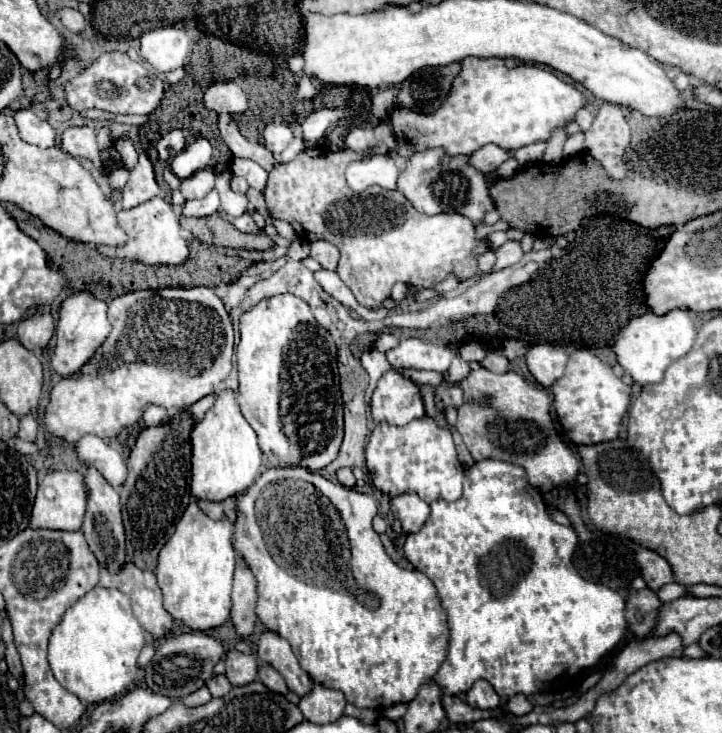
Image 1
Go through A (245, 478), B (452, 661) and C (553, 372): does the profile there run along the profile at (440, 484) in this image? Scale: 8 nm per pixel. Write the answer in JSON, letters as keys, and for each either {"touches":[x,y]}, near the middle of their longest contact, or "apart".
{"A":"apart","B":{"touches":[456,499]},"C":"apart"}

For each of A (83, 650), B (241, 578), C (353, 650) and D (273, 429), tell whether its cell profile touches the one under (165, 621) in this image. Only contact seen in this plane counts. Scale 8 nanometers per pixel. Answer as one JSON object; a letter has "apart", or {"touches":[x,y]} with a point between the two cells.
{"A":{"touches":[130,604]},"B":"apart","C":"apart","D":"apart"}

